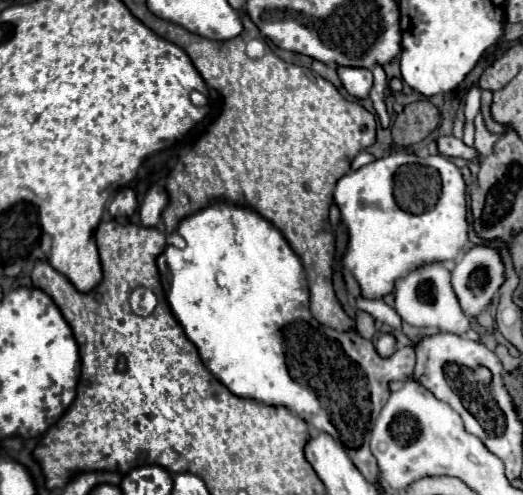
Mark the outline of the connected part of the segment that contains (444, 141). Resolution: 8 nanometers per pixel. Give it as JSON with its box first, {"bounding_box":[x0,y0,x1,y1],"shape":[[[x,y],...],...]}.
{"bounding_box":[435,135,479,161],"shape":[[[439,135],[435,143],[437,143],[437,151],[445,157],[463,157],[467,161],[479,161],[479,153],[453,135]]]}

